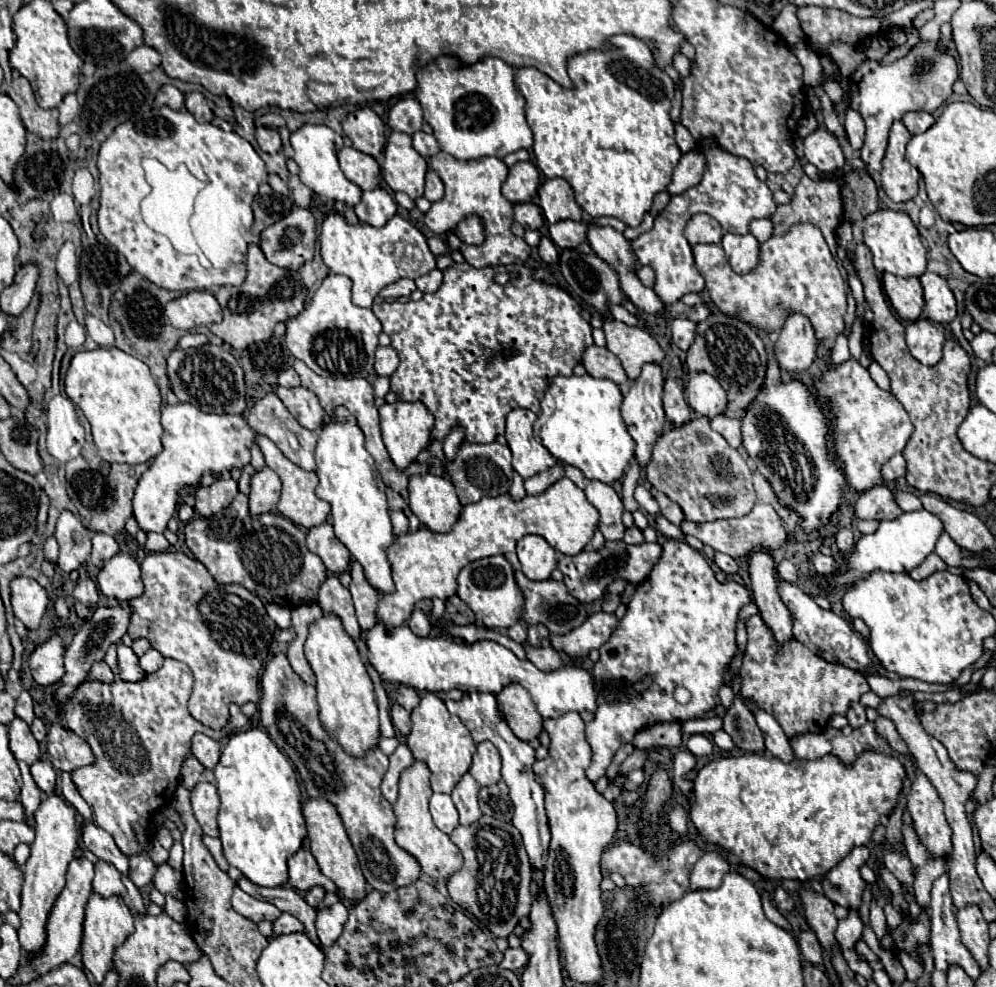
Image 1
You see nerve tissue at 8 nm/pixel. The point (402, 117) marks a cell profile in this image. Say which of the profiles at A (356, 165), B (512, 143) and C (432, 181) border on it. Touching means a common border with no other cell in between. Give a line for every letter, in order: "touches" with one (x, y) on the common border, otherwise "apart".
A: apart
B: touches (420, 106)
C: apart

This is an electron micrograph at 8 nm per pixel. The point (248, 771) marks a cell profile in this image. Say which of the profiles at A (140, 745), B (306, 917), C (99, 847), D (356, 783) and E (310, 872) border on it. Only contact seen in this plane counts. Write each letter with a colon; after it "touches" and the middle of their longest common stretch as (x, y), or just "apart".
A: touches (234, 732)
B: touches (261, 885)
C: apart
D: touches (285, 756)
E: touches (287, 861)

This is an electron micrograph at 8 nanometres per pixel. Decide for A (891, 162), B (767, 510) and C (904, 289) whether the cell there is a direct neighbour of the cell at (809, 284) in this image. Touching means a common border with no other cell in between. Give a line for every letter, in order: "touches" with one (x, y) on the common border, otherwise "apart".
A: apart
B: apart
C: apart

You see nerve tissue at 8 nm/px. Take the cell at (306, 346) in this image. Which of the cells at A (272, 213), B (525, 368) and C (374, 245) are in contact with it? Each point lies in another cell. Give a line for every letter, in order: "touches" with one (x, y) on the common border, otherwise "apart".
A: apart
B: touches (377, 318)
C: touches (351, 289)

